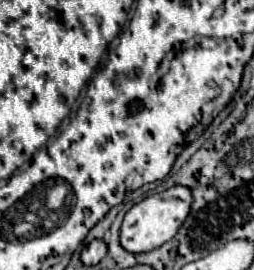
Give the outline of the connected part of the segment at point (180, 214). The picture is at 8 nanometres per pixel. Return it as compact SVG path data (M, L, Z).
M173 186L161 194L149 196L143 202L135 204L123 218L121 224L121 232L119 232L119 242L123 246L123 250L131 252L131 254L141 254L141 252L151 252L155 248L159 248L161 244L169 242L175 232L179 230L179 226L183 224L183 220L187 218L191 210L191 190L183 188L183 186Z

